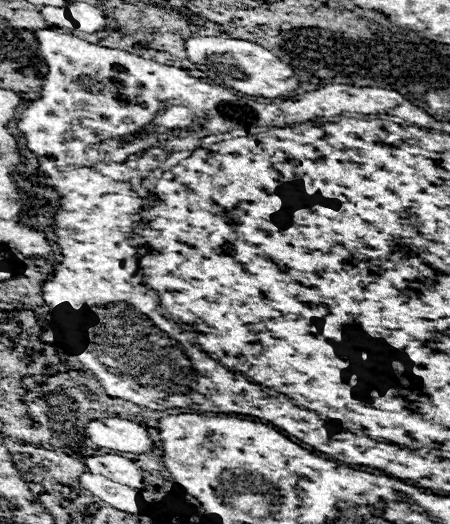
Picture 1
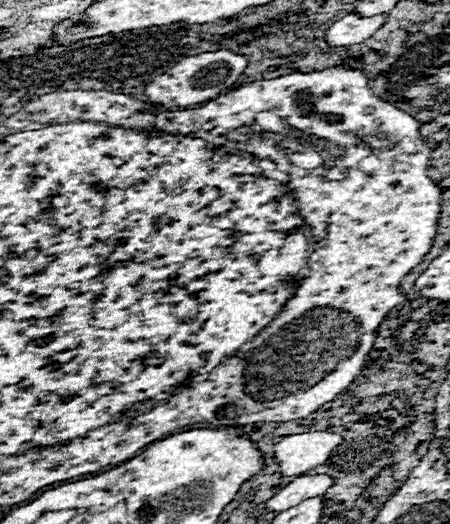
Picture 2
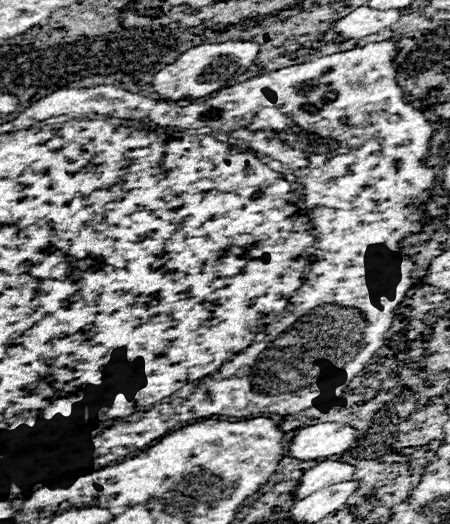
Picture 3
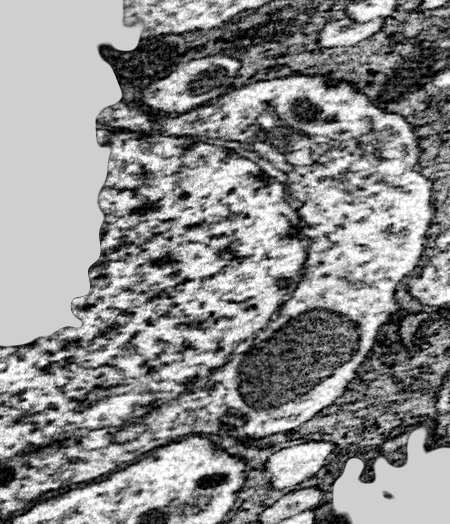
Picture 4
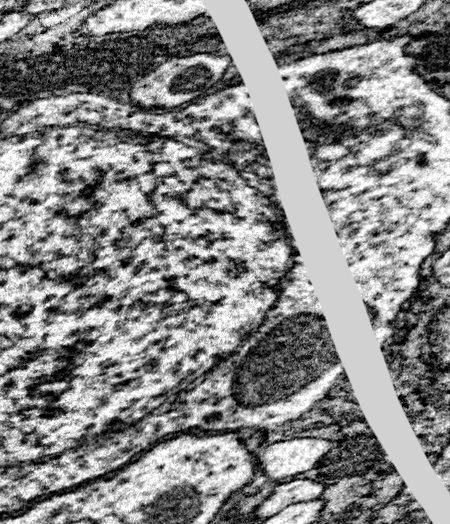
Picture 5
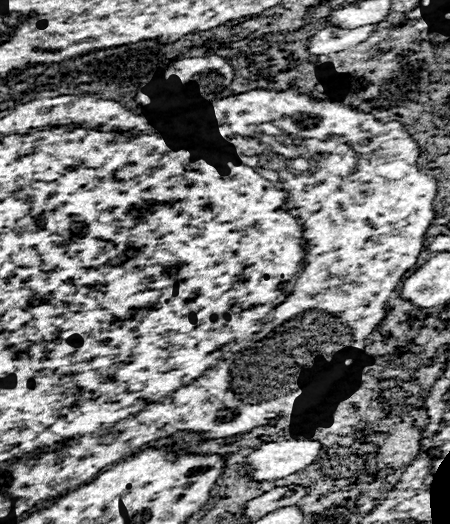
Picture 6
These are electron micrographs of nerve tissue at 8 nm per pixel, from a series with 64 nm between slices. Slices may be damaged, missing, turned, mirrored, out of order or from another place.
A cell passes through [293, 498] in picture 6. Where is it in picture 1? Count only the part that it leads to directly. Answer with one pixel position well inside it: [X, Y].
[125, 472]

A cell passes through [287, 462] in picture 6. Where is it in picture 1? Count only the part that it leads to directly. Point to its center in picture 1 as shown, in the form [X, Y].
[118, 435]

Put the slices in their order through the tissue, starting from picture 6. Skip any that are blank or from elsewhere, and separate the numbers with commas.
6, 4, 2, 5, 3, 1

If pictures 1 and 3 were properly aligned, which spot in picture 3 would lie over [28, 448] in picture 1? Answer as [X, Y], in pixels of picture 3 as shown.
[421, 448]

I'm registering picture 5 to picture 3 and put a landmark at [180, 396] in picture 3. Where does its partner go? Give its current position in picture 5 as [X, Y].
[170, 405]

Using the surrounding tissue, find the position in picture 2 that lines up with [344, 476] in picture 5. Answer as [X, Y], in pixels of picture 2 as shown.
[362, 465]

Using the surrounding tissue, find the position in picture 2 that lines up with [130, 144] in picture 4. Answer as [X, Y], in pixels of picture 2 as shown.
[124, 143]

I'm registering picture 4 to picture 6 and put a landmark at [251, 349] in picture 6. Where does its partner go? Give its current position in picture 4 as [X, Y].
[253, 352]

